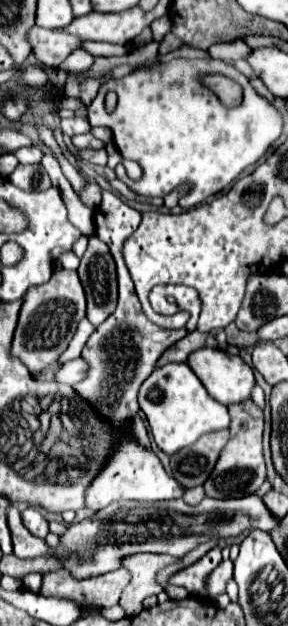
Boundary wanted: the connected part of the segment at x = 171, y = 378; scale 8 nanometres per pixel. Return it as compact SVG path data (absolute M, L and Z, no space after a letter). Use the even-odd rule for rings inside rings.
M168 363L164 367L154 369L152 375L140 387L138 401L150 423L150 431L156 445L168 455L174 455L180 449L192 445L206 433L230 427L228 407L220 405L208 395L200 379L186 363Z

